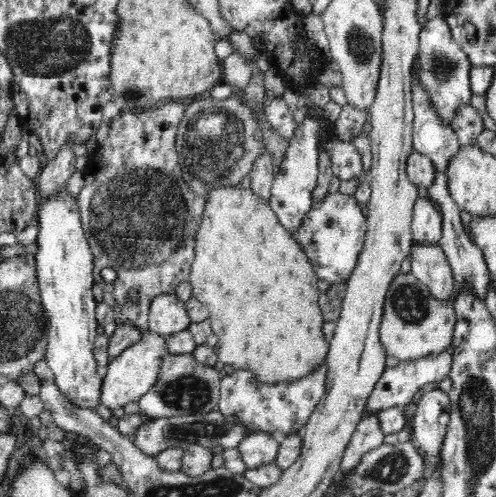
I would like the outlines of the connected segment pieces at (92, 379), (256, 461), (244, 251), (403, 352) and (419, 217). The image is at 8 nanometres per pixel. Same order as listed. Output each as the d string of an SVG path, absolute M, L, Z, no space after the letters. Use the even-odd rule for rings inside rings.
M62 190L56 198L44 200L38 208L38 250L35 254L39 292L48 320L46 362L54 373L55 385L74 405L94 409L101 404L103 372L93 350L99 325L92 286L94 253L86 240L78 199Z
M264 431L246 435L237 446L248 468L270 465L276 460L279 450L279 436Z
M234 185L212 186L207 192L205 207L201 222L196 231L195 257L191 264L191 271L188 281L193 286L193 297L209 310L209 322L212 332L218 337L217 359L224 364L230 364L236 370L250 369L256 373L256 378L264 382L291 381L292 379L303 377L319 366L320 362L326 360L329 351L326 338L322 333L323 312L319 306L318 282L319 277L313 269L312 263L308 260L308 255L302 250L302 246L297 241L296 234L288 231L280 221L269 201L264 201L258 197L258 193L252 190L244 190Z
M411 272L398 273L392 280L384 302L384 314L380 324L380 343L386 349L386 356L396 356L400 361L441 354L453 346L456 326L454 300L437 299L428 286L421 283Z
M428 197L416 199L412 216L412 244L435 242L442 236L442 213L438 205Z

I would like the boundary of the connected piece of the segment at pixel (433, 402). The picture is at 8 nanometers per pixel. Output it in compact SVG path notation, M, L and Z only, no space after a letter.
M437 387L421 396L412 418L412 440L425 453L432 468L438 468L439 463L442 462L440 450L444 444L444 436L447 434L450 408L449 395Z

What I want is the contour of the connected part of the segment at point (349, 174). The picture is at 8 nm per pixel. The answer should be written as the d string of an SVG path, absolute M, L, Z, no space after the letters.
M338 136L329 145L329 150L333 154L332 176L337 176L340 181L363 178L362 156L350 141L337 138Z

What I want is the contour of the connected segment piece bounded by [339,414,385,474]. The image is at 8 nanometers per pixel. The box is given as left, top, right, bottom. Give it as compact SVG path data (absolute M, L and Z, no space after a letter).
M363 414L348 446L345 448L339 472L350 474L364 454L382 446L385 434L380 428L377 414Z

